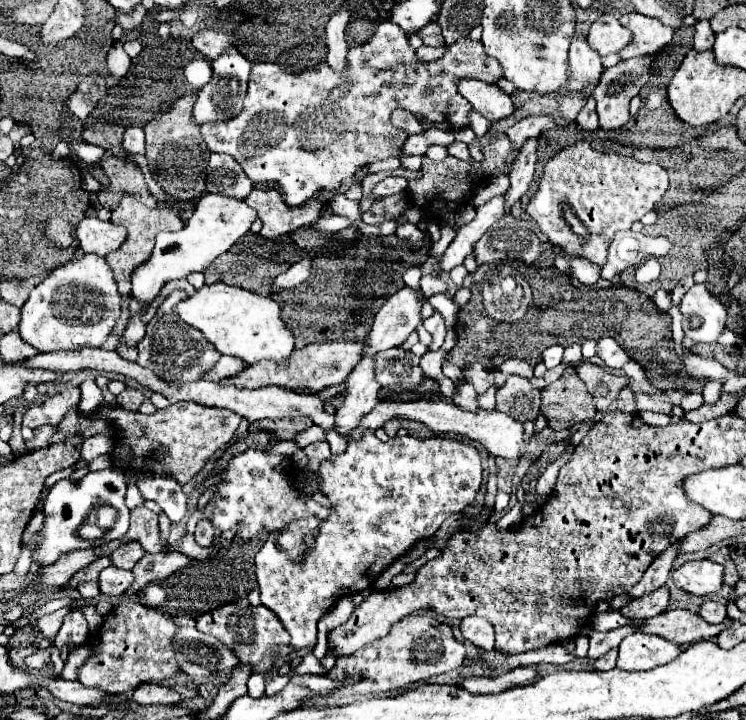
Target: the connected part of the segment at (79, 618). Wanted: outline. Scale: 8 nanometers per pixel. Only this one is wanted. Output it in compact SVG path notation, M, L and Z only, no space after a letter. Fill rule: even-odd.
M79 610L69 612L65 616L65 620L63 620L61 630L55 636L55 646L57 646L64 663L66 662L69 648L87 642L87 638L89 638L89 628L87 628L87 620L83 618L83 614Z

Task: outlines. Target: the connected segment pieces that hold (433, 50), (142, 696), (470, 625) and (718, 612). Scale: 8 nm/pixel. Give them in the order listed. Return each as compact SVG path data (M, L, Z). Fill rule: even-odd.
M423 44L421 48L417 48L417 58L419 58L421 62L433 62L433 60L441 58L443 52L445 52L445 46L430 47Z
M143 684L133 692L133 700L137 704L179 704L181 694L173 688L165 688L159 684Z
M467 616L461 620L461 634L465 640L473 642L479 648L493 648L495 642L495 634L493 634L493 626L479 616Z
M707 600L707 602L701 604L699 614L701 614L707 622L711 622L711 624L719 624L719 622L725 620L725 616L727 616L727 608L725 608L725 604L721 604L721 602Z

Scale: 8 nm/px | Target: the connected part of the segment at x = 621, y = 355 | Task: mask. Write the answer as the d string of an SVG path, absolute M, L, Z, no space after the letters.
M609 336L599 340L597 356L601 356L609 368L623 368L629 362L629 354Z

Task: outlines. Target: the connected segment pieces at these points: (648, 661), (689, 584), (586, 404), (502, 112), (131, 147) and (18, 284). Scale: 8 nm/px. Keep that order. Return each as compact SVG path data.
M631 634L619 644L617 668L621 670L651 670L655 666L663 666L675 656L679 656L685 646L679 646L667 638L657 634Z
M691 560L673 570L671 578L681 590L693 596L707 596L723 586L723 566L711 560Z
M573 366L563 376L541 390L541 412L555 430L569 430L579 422L591 422L597 414L587 386L583 386Z
M461 78L457 82L457 90L487 120L501 120L501 118L513 114L515 106L513 106L511 96L501 92L497 88L497 84L479 82L479 80L473 80L473 78L471 80Z
M142 127L126 128L121 146L127 154L145 154L145 133Z
M31 278L31 280L3 280L1 282L1 298L21 308L25 304L25 300L29 298L29 292L37 284L37 280L39 278Z

